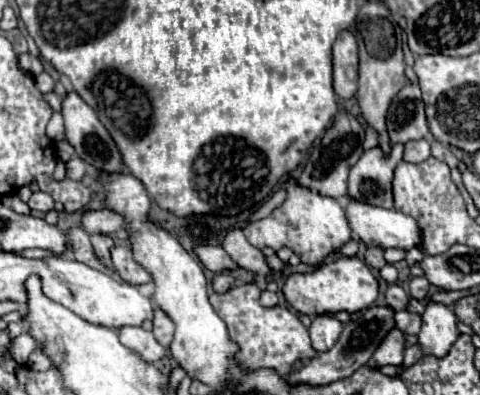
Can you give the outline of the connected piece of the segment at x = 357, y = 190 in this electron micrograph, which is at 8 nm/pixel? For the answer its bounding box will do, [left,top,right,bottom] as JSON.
[349,145,403,209]

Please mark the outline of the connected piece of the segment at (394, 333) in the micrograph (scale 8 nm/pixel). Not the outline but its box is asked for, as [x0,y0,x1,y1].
[369,327,405,367]

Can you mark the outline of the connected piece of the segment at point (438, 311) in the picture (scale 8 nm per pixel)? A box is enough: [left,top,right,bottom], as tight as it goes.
[419,301,459,357]

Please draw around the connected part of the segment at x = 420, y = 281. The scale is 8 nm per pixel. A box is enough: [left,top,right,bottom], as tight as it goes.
[409,277,429,301]

